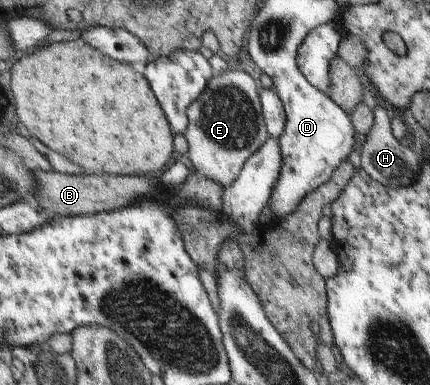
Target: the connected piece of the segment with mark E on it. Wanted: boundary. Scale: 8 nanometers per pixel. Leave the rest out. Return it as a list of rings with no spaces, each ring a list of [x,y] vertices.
[[[230,69],[222,72],[220,76],[212,78],[204,92],[187,108],[188,124],[183,135],[188,142],[188,158],[196,172],[204,178],[208,178],[210,182],[220,184],[223,189],[230,186],[244,170],[245,163],[248,162],[250,156],[254,156],[268,138],[266,124],[264,124],[265,118],[262,118],[262,109],[260,100],[258,100],[256,84],[254,84],[252,76],[248,76],[246,72]]]

